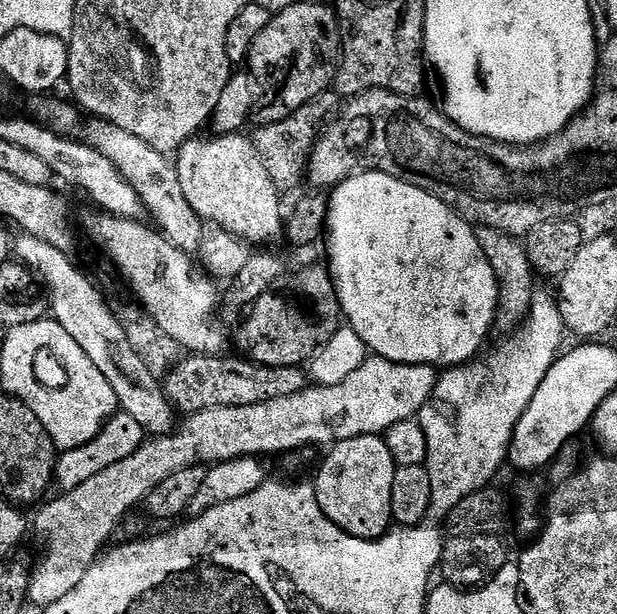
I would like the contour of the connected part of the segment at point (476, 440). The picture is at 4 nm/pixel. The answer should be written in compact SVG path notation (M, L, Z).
M536 291L532 306L524 322L512 333L507 342L503 343L485 362L471 362L467 365L454 365L446 369L439 377L432 398L421 408L417 421L425 431L427 442L427 457L425 466L431 478L431 506L428 519L424 524L400 525L401 535L418 537L427 549L425 557L431 562L439 556L441 537L438 528L432 520L444 521L450 512L457 508L463 498L471 493L486 489L497 474L499 468L508 461L510 444L518 423L522 420L531 399L546 377L560 353L560 346L565 335L561 309L556 297L547 292Z

